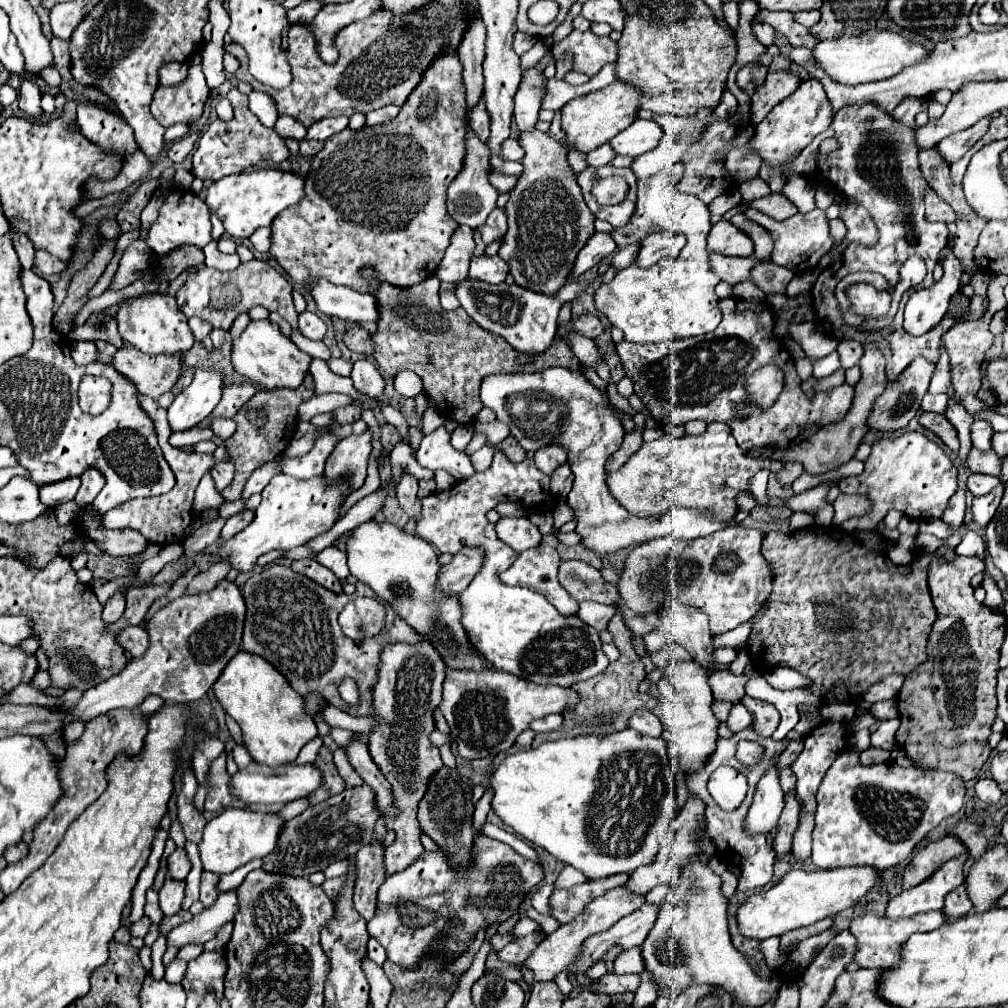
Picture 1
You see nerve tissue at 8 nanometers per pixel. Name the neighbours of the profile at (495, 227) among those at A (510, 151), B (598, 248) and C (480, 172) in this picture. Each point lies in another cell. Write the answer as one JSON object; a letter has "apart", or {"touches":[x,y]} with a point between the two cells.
{"A":"apart","B":"apart","C":{"touches":[487,217]}}

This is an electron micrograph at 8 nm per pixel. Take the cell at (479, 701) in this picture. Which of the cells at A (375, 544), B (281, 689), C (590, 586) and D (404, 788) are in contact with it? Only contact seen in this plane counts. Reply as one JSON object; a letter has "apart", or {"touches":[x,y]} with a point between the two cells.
{"A":{"touches":[469,668]},"B":"apart","C":"apart","D":{"touches":[442,689]}}

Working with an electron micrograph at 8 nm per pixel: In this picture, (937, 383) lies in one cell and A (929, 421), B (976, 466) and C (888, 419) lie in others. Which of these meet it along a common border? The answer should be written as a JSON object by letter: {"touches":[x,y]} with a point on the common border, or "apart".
{"A":"apart","B":"apart","C":{"touches":[930,379]}}

